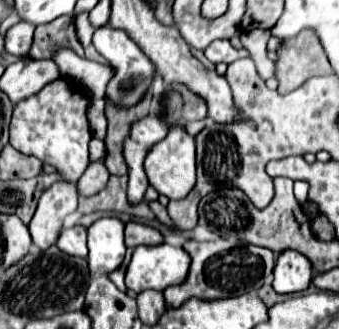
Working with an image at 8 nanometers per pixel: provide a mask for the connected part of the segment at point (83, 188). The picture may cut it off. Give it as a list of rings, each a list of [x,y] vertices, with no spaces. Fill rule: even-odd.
[[[102,159],[90,163],[88,169],[84,171],[84,175],[78,181],[78,193],[80,195],[96,195],[96,193],[100,193],[106,187],[108,177],[110,177],[110,173],[106,171]]]

